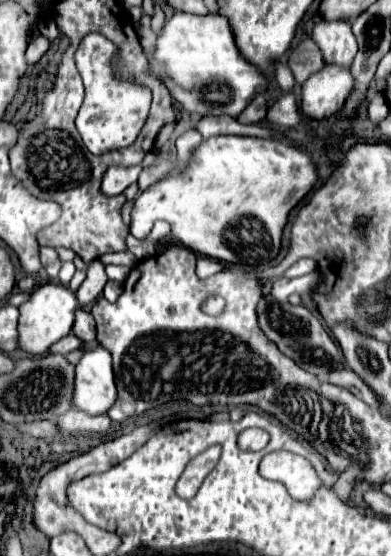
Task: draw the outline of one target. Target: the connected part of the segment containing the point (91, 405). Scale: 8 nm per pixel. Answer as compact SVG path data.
M104 346L86 350L76 364L72 406L90 414L106 414L116 400L112 356Z

